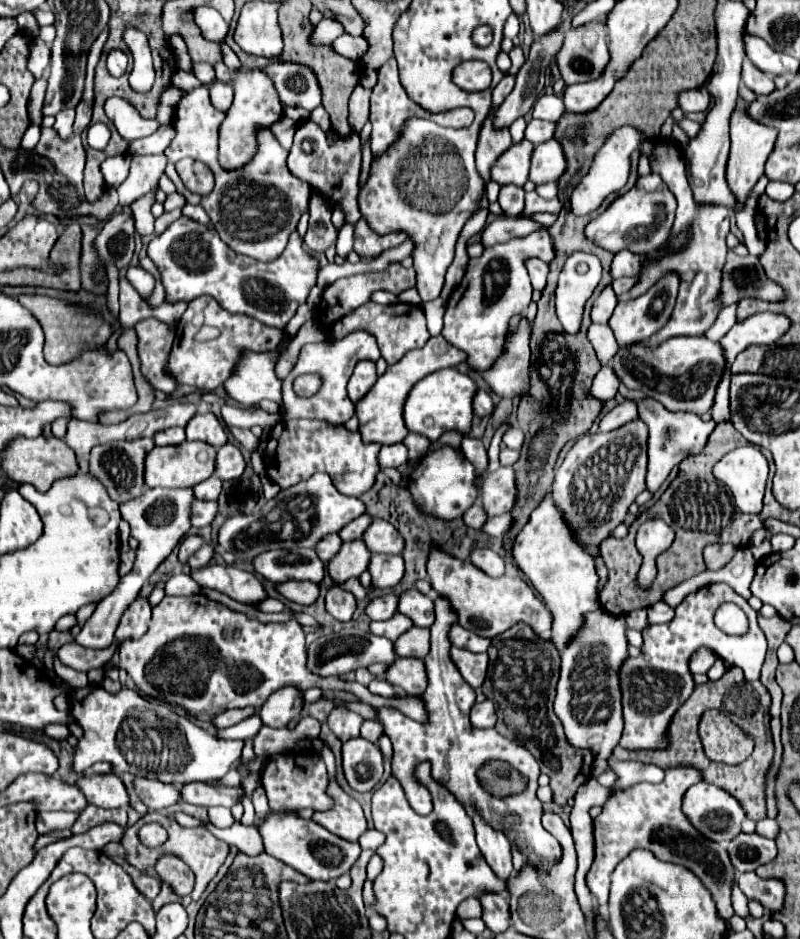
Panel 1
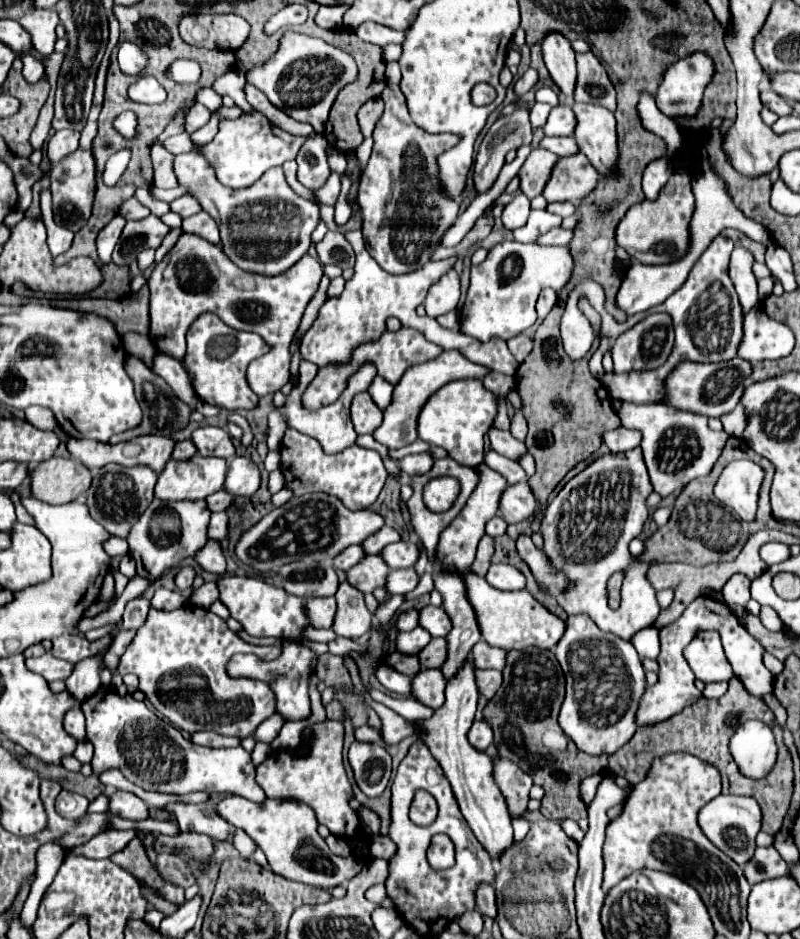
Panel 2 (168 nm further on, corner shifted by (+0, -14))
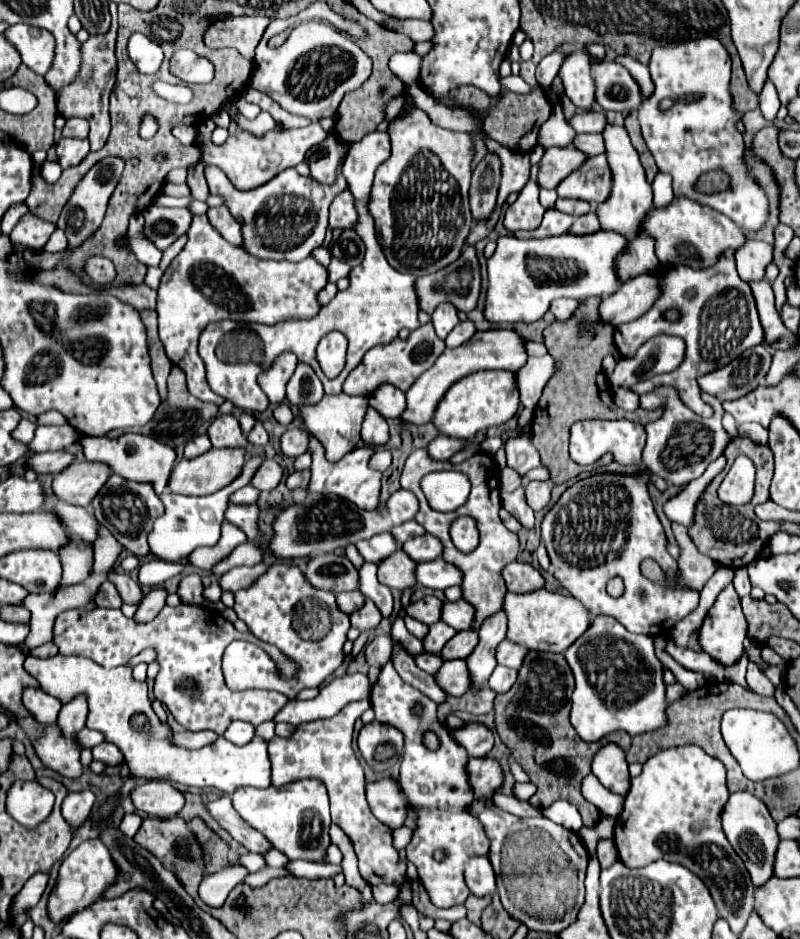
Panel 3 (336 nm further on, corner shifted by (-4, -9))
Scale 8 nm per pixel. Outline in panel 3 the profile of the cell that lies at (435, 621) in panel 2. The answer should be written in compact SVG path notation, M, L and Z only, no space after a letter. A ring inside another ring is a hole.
M466 600L446 602L442 608L442 620L456 630L470 630L474 622L474 608Z

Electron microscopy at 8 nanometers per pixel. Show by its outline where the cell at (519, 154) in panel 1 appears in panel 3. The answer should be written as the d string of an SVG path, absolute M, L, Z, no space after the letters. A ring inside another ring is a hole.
M574 146L568 148L548 148L538 172L538 182L542 188L556 188L568 174L578 170L586 162L586 154L576 150Z

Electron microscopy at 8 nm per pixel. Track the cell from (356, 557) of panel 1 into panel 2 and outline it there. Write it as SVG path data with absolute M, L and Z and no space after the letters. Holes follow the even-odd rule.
M366 555L366 559L358 563L358 567L350 567L350 571L346 571L346 581L354 583L354 587L358 587L358 591L362 593L372 593L376 587L384 585L388 571L390 569L382 561L382 557Z

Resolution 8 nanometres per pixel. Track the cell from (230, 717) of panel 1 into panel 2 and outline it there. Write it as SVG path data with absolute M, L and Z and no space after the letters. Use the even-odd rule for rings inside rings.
M200 731L192 733L192 741L204 747L236 747L240 745L240 737L228 737L228 735L218 735L214 731Z

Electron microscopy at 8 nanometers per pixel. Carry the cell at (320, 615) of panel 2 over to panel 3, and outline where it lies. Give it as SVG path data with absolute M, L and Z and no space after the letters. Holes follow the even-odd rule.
M356 590L356 592L342 592L336 598L338 598L338 606L342 608L342 612L348 612L348 614L358 610L358 608L362 608L364 602L366 602L366 596L360 590Z

